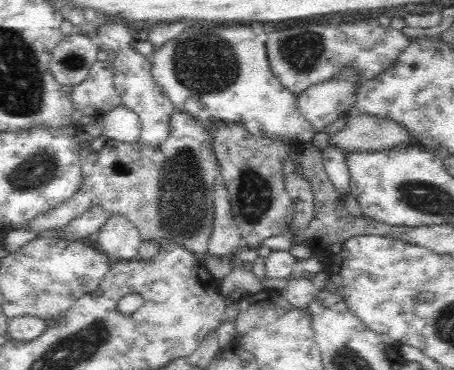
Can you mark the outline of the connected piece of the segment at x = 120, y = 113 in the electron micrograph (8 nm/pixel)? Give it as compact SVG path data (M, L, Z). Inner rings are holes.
M122 102L111 109L97 118L105 138L124 144L137 142L141 134L140 116Z

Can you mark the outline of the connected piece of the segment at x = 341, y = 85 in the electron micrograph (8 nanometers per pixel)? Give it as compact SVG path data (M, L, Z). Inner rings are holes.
M344 70L334 80L310 86L297 97L298 113L316 133L324 132L345 114L354 113L356 84L360 80L353 70Z

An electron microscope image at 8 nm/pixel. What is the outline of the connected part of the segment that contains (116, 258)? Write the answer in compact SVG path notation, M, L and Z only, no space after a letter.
M112 216L98 232L98 250L104 253L110 264L136 260L142 237L136 227L121 216Z

